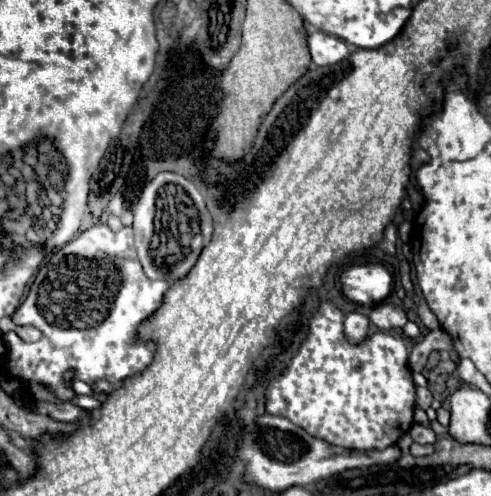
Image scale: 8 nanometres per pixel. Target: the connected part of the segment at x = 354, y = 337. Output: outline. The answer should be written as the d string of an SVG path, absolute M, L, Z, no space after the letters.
M348 312L346 314L346 320L344 320L344 332L348 336L348 340L352 342L360 342L364 340L364 336L368 334L368 318L360 312Z

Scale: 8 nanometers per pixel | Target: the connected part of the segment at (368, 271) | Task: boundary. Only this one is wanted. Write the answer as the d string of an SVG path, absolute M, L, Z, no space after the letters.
M380 262L352 264L340 274L342 292L356 304L378 304L382 302L392 288L392 274Z

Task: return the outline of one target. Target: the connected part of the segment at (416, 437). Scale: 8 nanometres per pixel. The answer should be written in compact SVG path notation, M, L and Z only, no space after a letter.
M416 424L416 426L412 428L412 440L418 442L418 444L434 444L436 436L434 436L432 428L424 428L424 426Z

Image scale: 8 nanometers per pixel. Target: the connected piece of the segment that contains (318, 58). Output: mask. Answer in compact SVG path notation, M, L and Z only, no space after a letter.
M320 30L308 32L306 40L308 40L312 62L318 66L330 66L348 56L348 48L346 48L344 40L330 36L326 32L320 32Z

